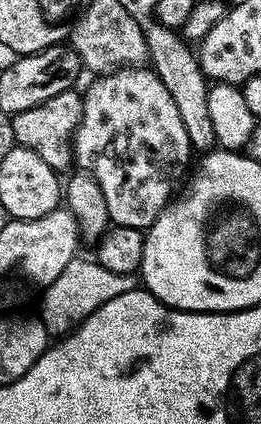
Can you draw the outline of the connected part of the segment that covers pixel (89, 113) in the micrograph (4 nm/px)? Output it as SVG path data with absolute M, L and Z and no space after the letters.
M148 67L119 68L92 80L95 81L87 92L82 93L83 113L75 131L74 163L80 164L83 167L80 169L90 174L101 188L112 225L146 230L171 203L175 180L182 181L188 175L187 163L193 157L193 149L189 134L185 134L185 122L181 122L181 114L177 114L177 106L161 78Z

